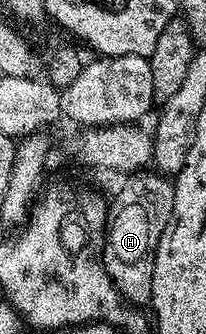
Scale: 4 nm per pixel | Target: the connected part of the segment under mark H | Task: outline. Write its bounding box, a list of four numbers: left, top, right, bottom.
[102,170,175,306]

